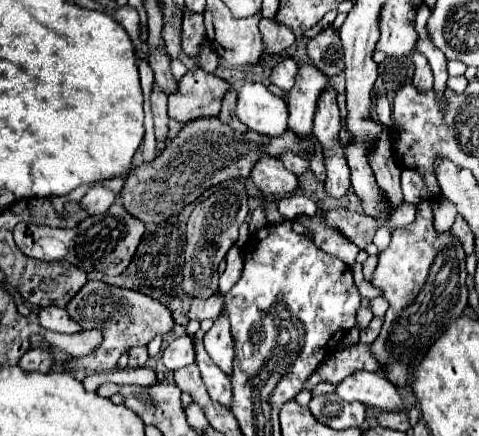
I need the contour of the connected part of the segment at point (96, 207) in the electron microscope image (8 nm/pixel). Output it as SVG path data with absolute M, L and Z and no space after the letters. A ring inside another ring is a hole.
M93 185L81 199L81 207L87 211L87 215L101 215L113 205L113 201L115 201L113 191L109 191L103 185Z

